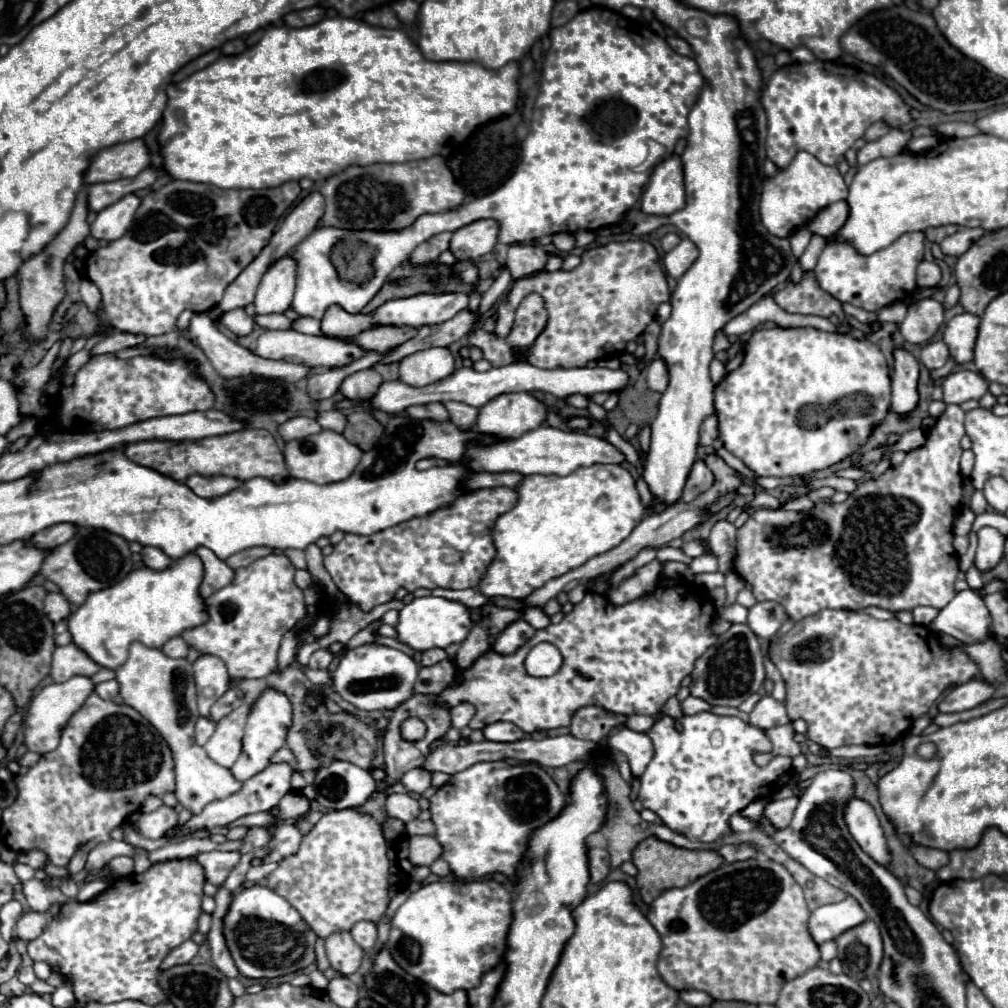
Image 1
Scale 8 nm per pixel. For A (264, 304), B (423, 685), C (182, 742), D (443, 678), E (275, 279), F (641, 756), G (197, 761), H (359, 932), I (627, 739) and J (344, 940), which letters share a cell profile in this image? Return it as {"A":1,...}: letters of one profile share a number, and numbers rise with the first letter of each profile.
{"A":1,"B":2,"C":3,"D":2,"E":1,"F":4,"G":3,"H":5,"I":4,"J":6}

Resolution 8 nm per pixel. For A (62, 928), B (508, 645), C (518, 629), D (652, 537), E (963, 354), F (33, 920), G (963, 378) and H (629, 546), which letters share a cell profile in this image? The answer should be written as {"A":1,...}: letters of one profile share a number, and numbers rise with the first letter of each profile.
{"A":1,"B":2,"C":2,"D":3,"E":4,"F":5,"G":6,"H":3}

